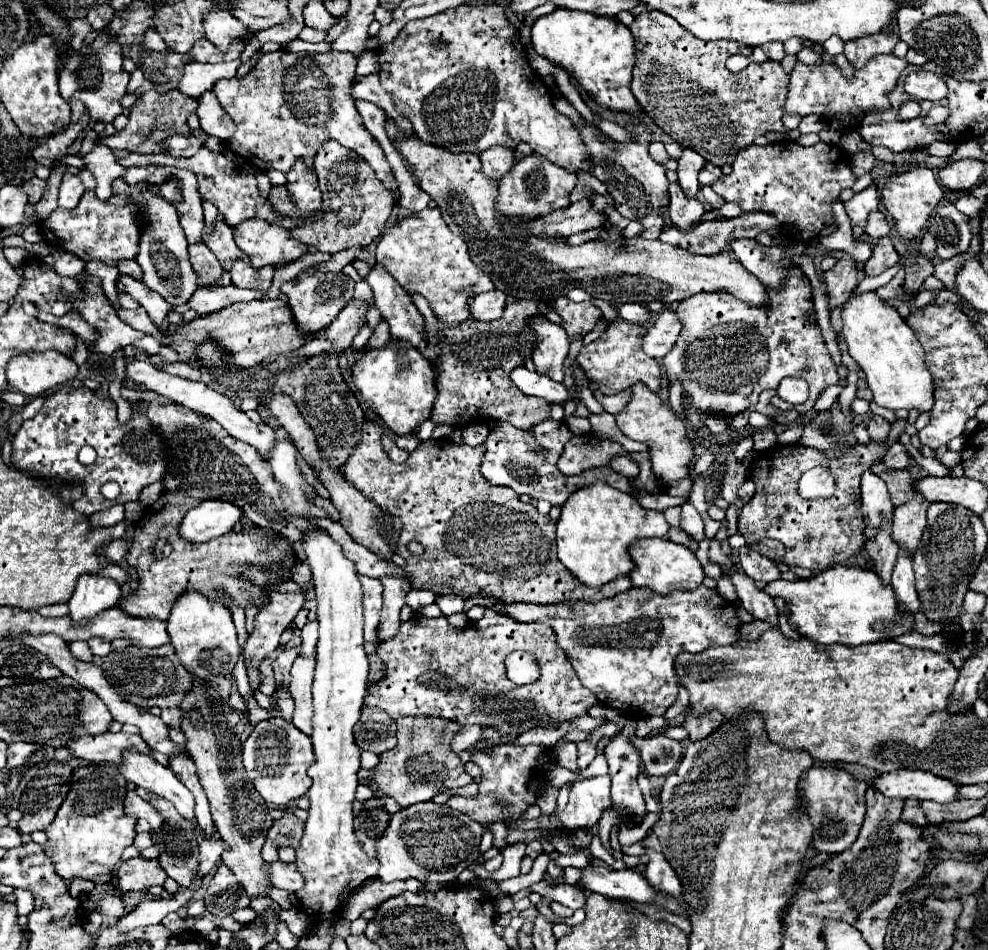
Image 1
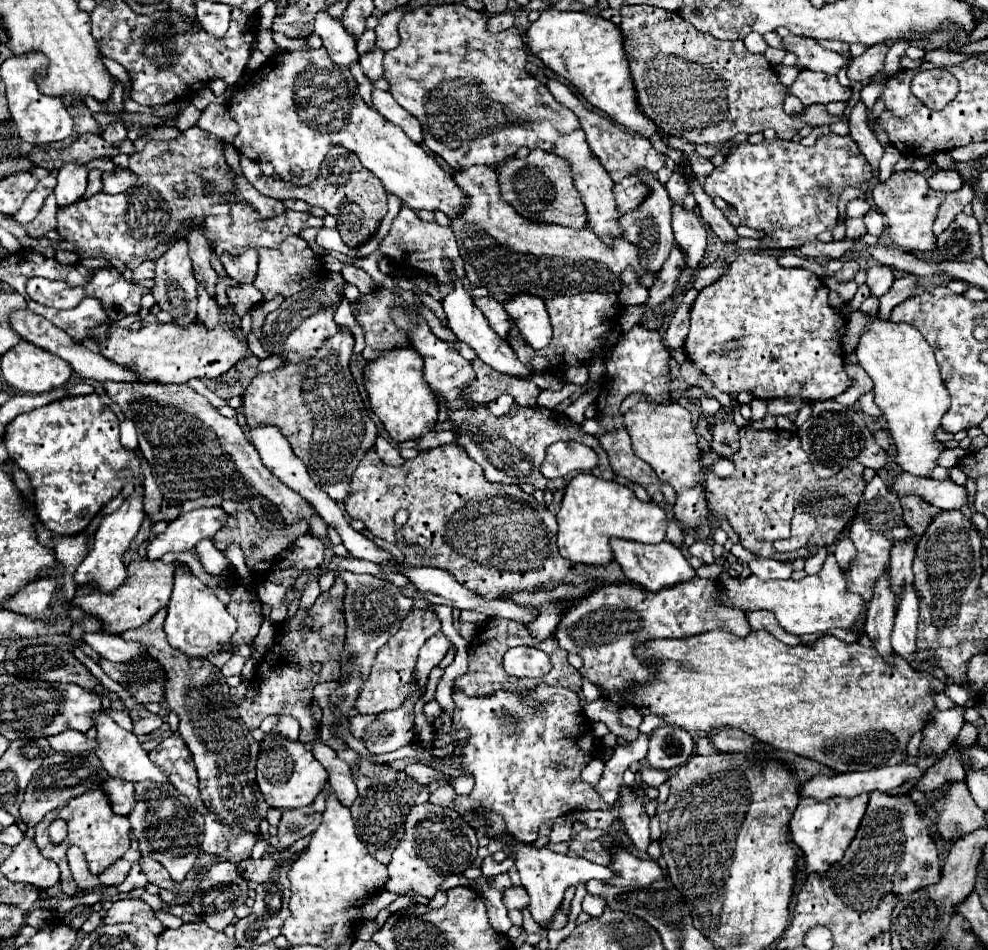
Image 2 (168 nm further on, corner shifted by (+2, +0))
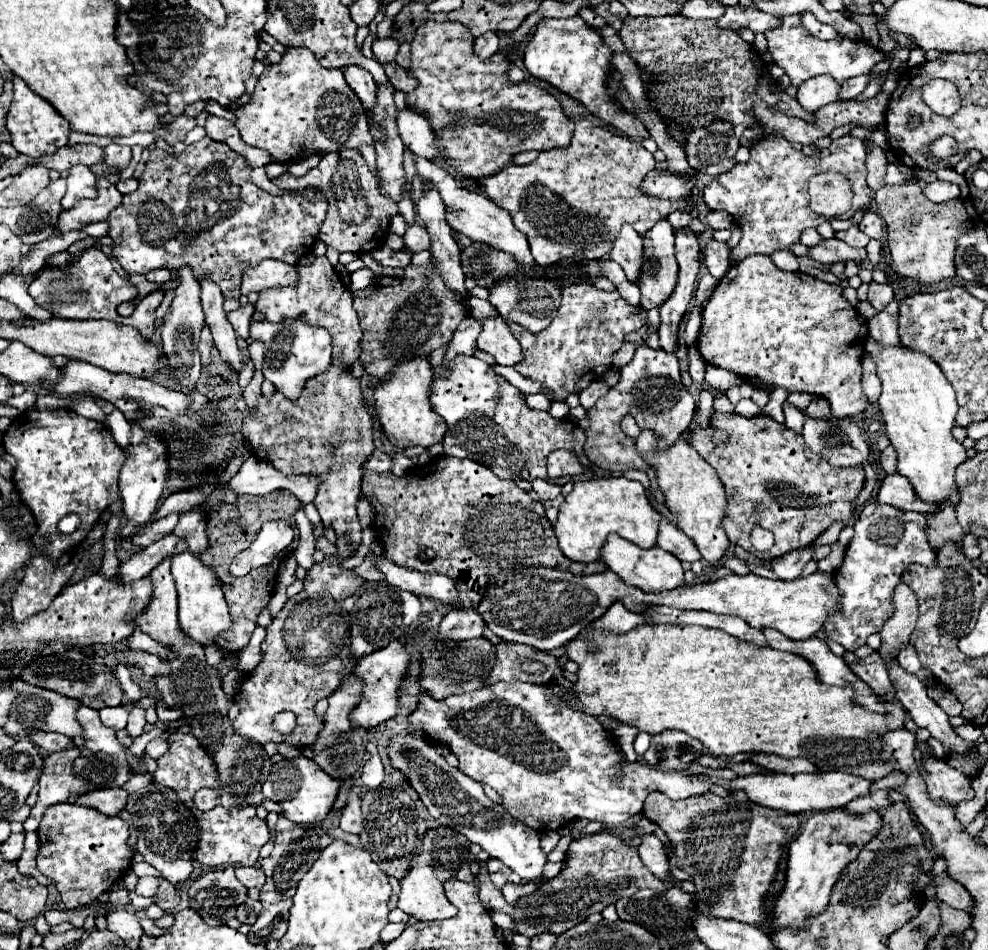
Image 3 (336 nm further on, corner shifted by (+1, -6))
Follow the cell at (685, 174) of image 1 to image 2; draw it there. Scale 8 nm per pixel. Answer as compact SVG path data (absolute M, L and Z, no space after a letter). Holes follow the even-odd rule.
M675 170L673 176L669 178L669 182L665 184L669 198L673 204L681 204L685 208L693 208L693 198L689 194L689 184L685 182L685 176L681 174L681 170Z

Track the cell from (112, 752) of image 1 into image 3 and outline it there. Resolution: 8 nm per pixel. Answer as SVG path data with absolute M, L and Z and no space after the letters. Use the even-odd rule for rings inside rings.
M36 732L32 734L32 742L40 748L44 748L48 754L52 752L60 752L72 746L72 738L62 736L62 734L54 734L54 732Z

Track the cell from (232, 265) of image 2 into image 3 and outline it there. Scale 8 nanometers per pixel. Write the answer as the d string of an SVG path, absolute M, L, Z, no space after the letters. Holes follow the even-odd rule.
M262 260L262 264L256 264L254 268L246 268L240 290L246 296L248 292L260 292L272 286L296 284L296 278L298 276L292 266L278 260Z

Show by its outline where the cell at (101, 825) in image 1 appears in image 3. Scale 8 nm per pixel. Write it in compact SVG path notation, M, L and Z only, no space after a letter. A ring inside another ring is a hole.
M78 804L50 806L40 822L38 836L38 870L56 882L62 902L70 910L86 906L88 902L94 902L98 894L110 890L110 886L126 872L134 854L126 844L130 832L122 818L110 818L94 808Z

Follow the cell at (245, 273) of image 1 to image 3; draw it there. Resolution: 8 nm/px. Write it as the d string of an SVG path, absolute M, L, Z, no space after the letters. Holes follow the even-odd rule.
M250 302L228 314L228 320L234 326L238 336L248 338L248 328L250 328L250 322L252 322L252 314L254 314L254 304L250 304Z

